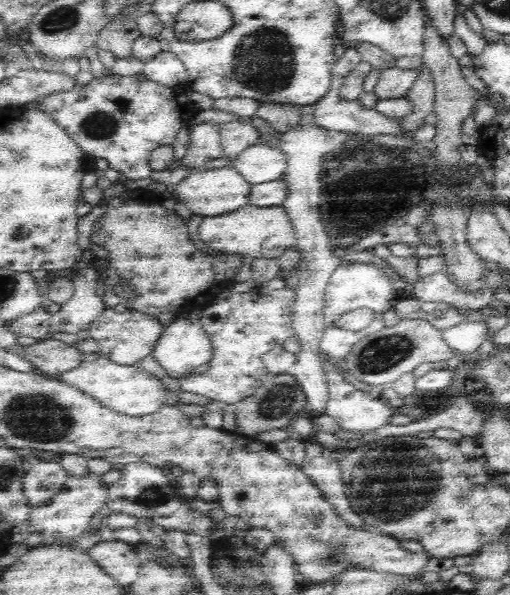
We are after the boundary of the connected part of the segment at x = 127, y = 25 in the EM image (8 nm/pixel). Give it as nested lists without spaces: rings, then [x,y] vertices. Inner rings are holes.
[[[136,20],[110,21],[98,33],[95,44],[99,49],[110,51],[117,59],[127,59],[132,56],[135,40],[141,36]]]

